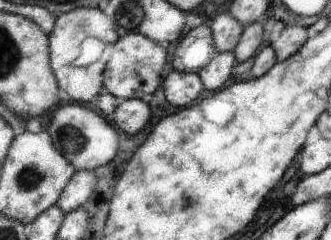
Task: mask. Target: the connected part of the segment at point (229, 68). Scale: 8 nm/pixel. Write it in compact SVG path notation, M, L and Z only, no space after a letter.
M220 50L218 54L214 54L214 58L200 70L200 76L202 76L202 82L204 82L206 90L208 90L208 94L220 92L220 88L232 76L236 64L238 64L236 52Z

